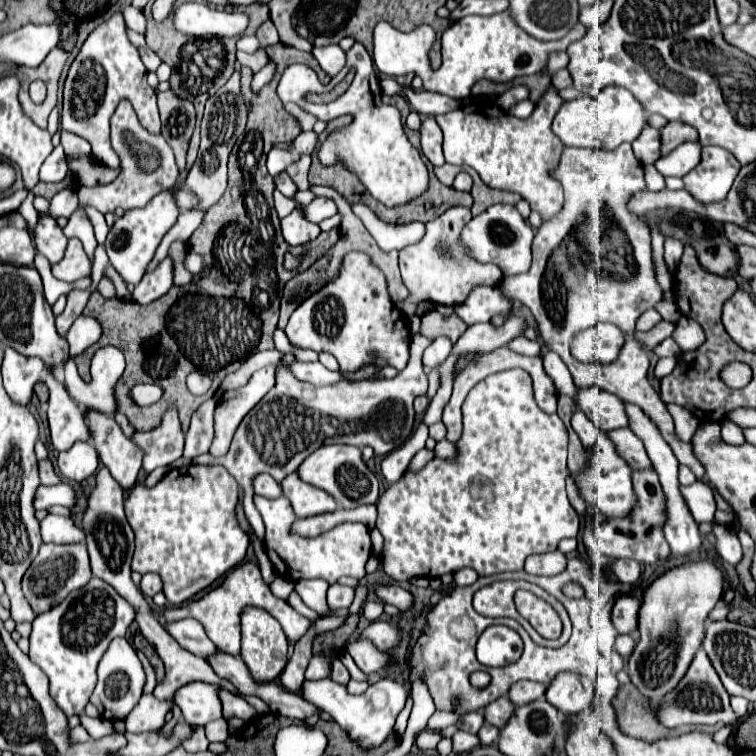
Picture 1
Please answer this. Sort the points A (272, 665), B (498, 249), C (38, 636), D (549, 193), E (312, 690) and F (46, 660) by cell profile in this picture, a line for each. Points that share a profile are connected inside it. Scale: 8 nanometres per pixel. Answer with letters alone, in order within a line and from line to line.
A
B
C F
D
E

